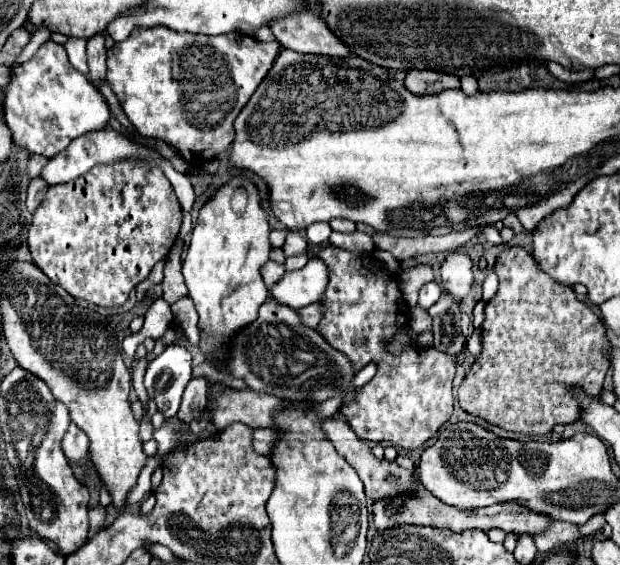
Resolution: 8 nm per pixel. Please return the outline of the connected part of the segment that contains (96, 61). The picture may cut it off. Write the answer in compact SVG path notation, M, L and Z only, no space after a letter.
M105 32L101 34L93 34L93 38L89 38L87 44L87 62L89 62L89 78L97 84L101 78L105 78L107 72L107 48L105 48Z

